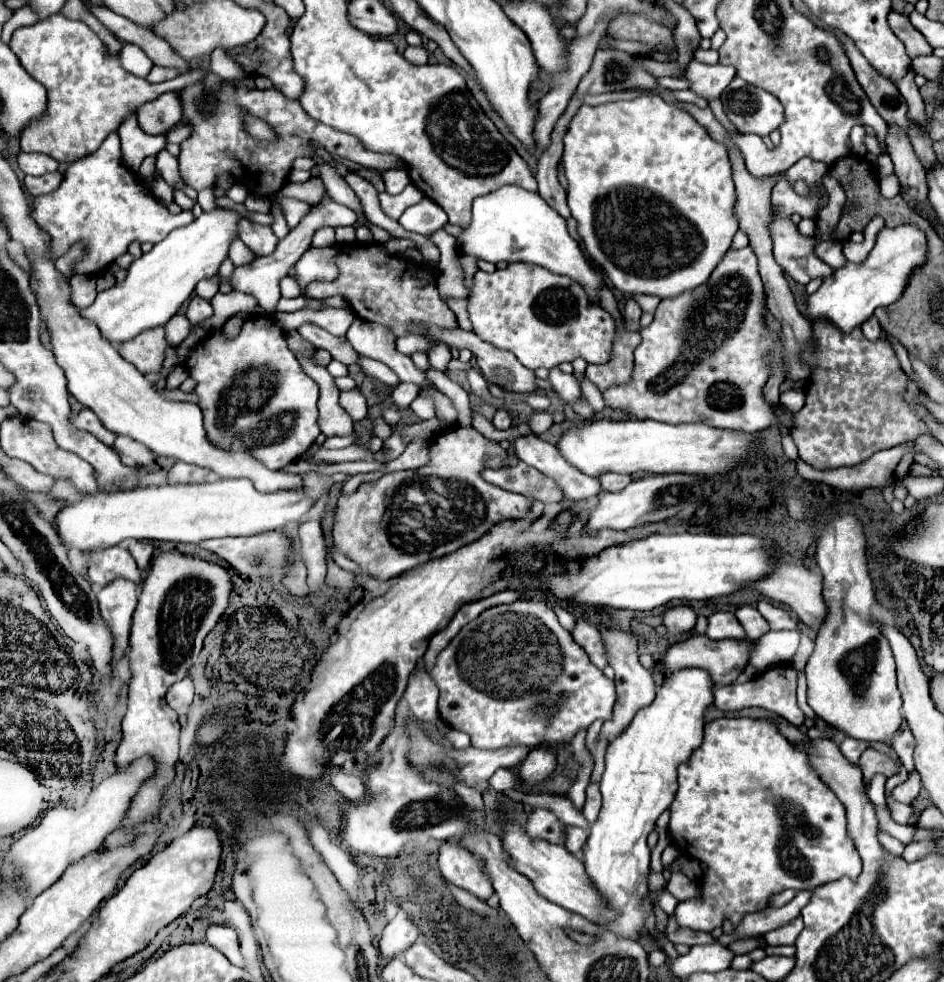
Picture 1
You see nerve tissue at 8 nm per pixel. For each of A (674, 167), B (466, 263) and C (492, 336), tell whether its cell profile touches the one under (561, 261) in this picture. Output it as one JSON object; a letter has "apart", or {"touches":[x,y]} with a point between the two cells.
{"A":{"touches":[596,265]},"B":{"touches":[469,254]},"C":{"touches":[560,275]}}

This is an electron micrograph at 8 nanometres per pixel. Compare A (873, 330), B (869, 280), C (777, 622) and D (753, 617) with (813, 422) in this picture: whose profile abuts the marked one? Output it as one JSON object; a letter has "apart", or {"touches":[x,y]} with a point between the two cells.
{"A":{"touches":[867,337]},"B":{"touches":[835,325]},"C":"apart","D":"apart"}

